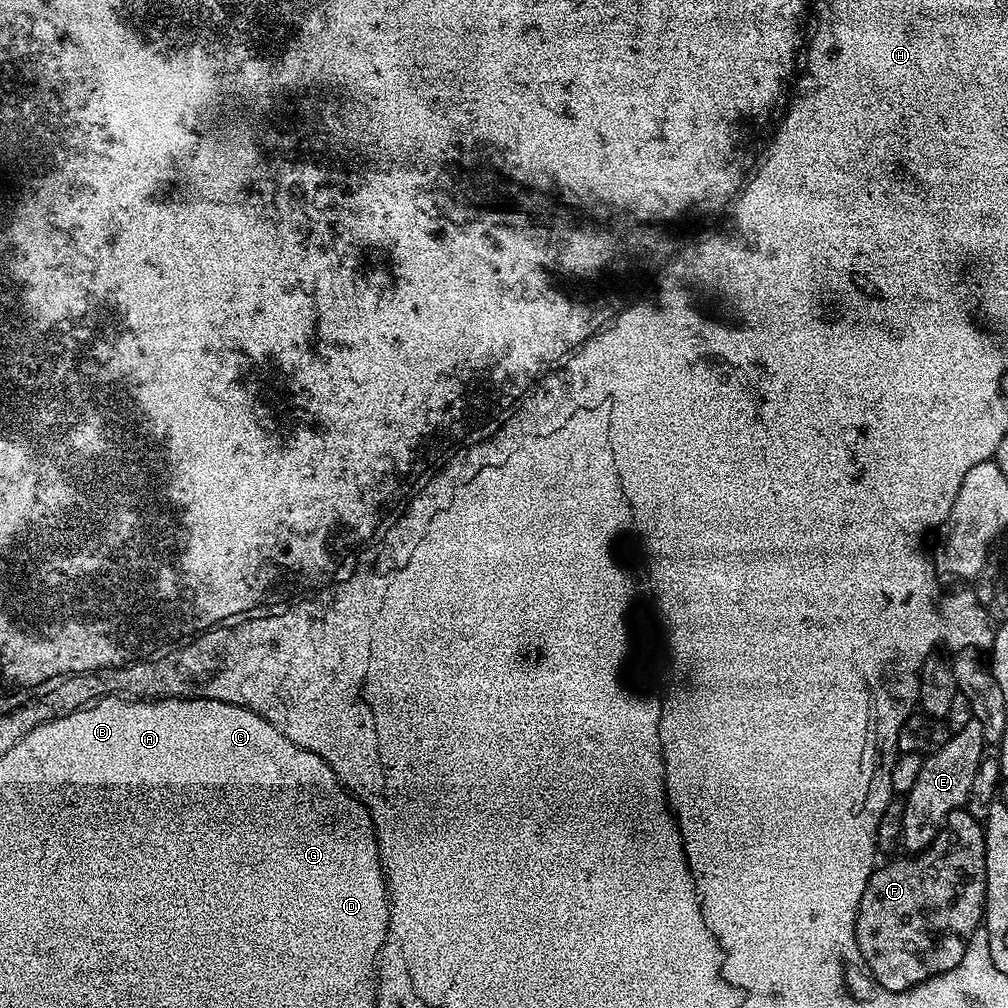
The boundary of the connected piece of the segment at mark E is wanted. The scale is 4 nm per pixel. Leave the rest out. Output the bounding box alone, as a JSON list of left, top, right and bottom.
[899,720,986,854]

